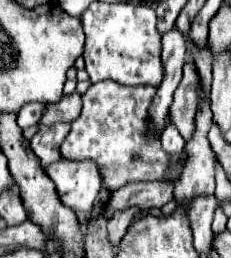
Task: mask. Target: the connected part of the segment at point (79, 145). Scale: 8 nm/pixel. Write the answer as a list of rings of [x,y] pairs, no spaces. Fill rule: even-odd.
[[[104,80],[104,82],[92,84],[92,86],[82,94],[82,112],[80,112],[80,118],[76,118],[76,122],[72,122],[72,130],[70,130],[70,134],[64,138],[62,146],[60,146],[62,158],[66,158],[66,160],[92,160],[92,162],[96,162],[96,166],[100,166],[100,176],[104,176],[104,186],[102,186],[102,190],[116,190],[116,188],[120,188],[120,186],[124,186],[124,184],[128,184],[128,182],[148,182],[148,180],[164,180],[164,178],[174,178],[174,182],[176,182],[178,176],[172,176],[172,172],[170,172],[170,166],[168,166],[170,160],[168,160],[168,154],[166,154],[166,152],[162,150],[162,146],[160,146],[160,138],[158,138],[160,134],[152,134],[152,136],[150,136],[148,106],[150,106],[154,94],[156,94],[156,88],[154,88],[154,86],[122,86],[122,84],[118,84],[118,82],[112,82],[112,80]]]

